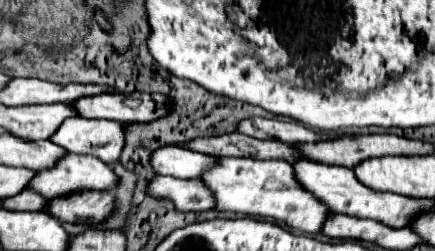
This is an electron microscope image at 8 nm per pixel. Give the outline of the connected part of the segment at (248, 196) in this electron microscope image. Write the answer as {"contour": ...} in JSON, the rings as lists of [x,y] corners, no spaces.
{"contour":[[[216,157],[214,165],[200,175],[202,183],[214,195],[216,211],[232,211],[254,217],[270,217],[304,233],[320,233],[320,225],[328,209],[304,191],[294,179],[294,169],[284,159],[254,159],[254,157]]]}

